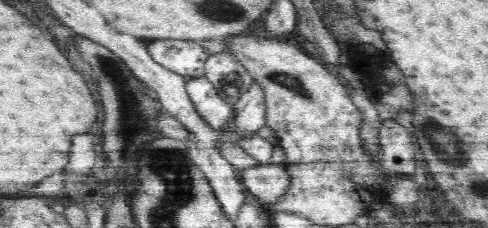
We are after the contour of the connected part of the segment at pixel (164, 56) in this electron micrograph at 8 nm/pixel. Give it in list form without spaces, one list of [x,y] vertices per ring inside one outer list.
[[[153,39],[145,41],[153,62],[181,76],[199,78],[206,73],[207,52],[193,39]]]

